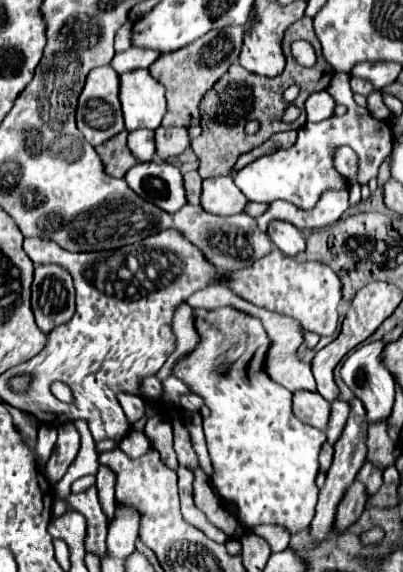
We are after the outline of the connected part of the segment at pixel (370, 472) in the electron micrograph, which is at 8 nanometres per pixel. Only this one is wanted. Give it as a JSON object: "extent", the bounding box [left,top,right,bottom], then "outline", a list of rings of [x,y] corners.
{"extent":[357,461,383,497],"outline":[[[365,461],[365,465],[359,469],[359,473],[357,473],[357,481],[359,483],[363,483],[365,485],[365,493],[367,493],[367,497],[373,497],[375,493],[377,493],[377,489],[383,485],[383,481],[381,481],[381,469],[375,469],[375,465],[371,465],[369,461]]]}

